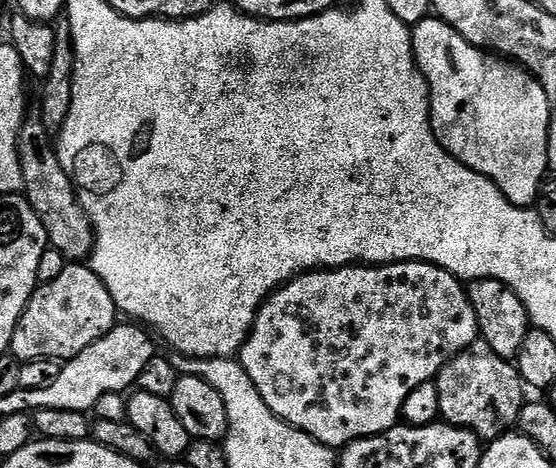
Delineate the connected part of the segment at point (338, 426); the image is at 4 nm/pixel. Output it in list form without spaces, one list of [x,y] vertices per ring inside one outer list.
[[[400,261],[397,265],[348,265],[344,269],[315,269],[308,273],[299,273],[285,285],[274,290],[258,308],[254,325],[250,329],[248,339],[243,343],[236,360],[248,371],[248,379],[256,383],[256,391],[260,391],[260,399],[268,403],[268,407],[280,419],[284,419],[292,427],[304,431],[312,439],[324,443],[329,449],[341,451],[354,441],[365,437],[375,437],[387,433],[399,424],[404,407],[404,399],[420,387],[420,383],[434,381],[449,361],[459,357],[469,345],[479,340],[476,311],[472,311],[472,303],[467,286],[435,265],[423,261]]]

